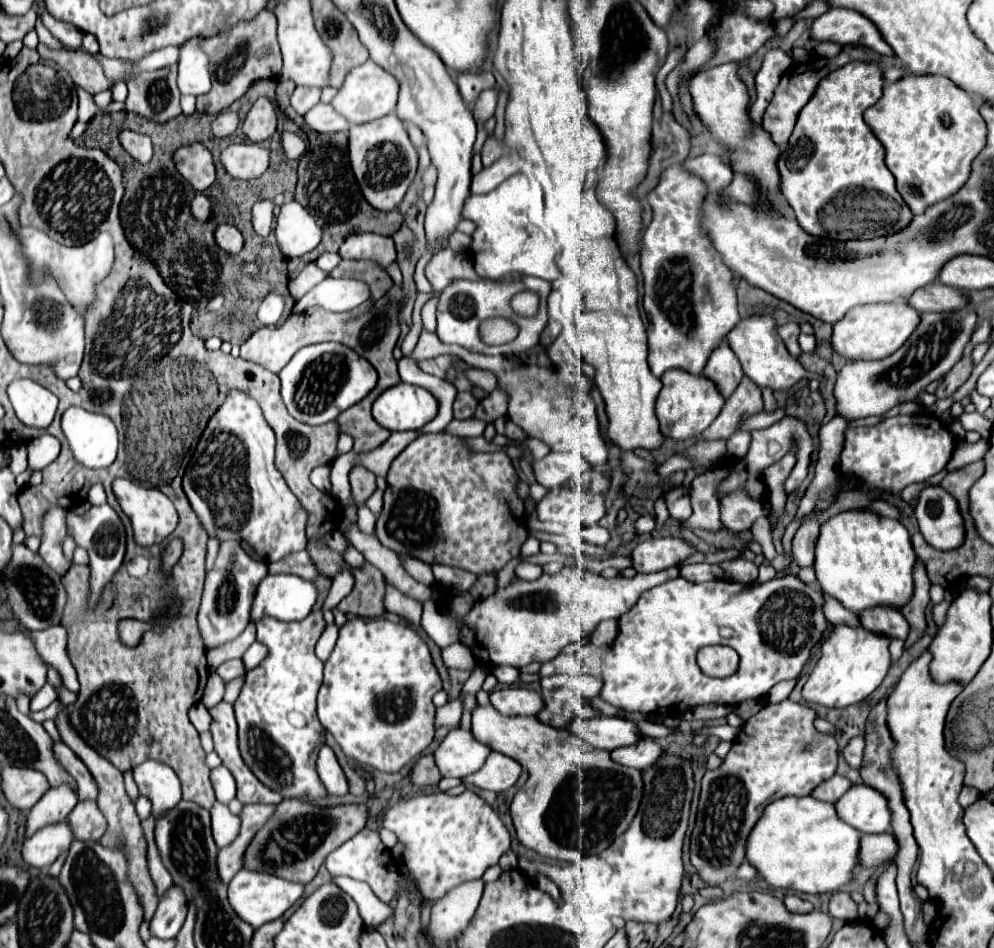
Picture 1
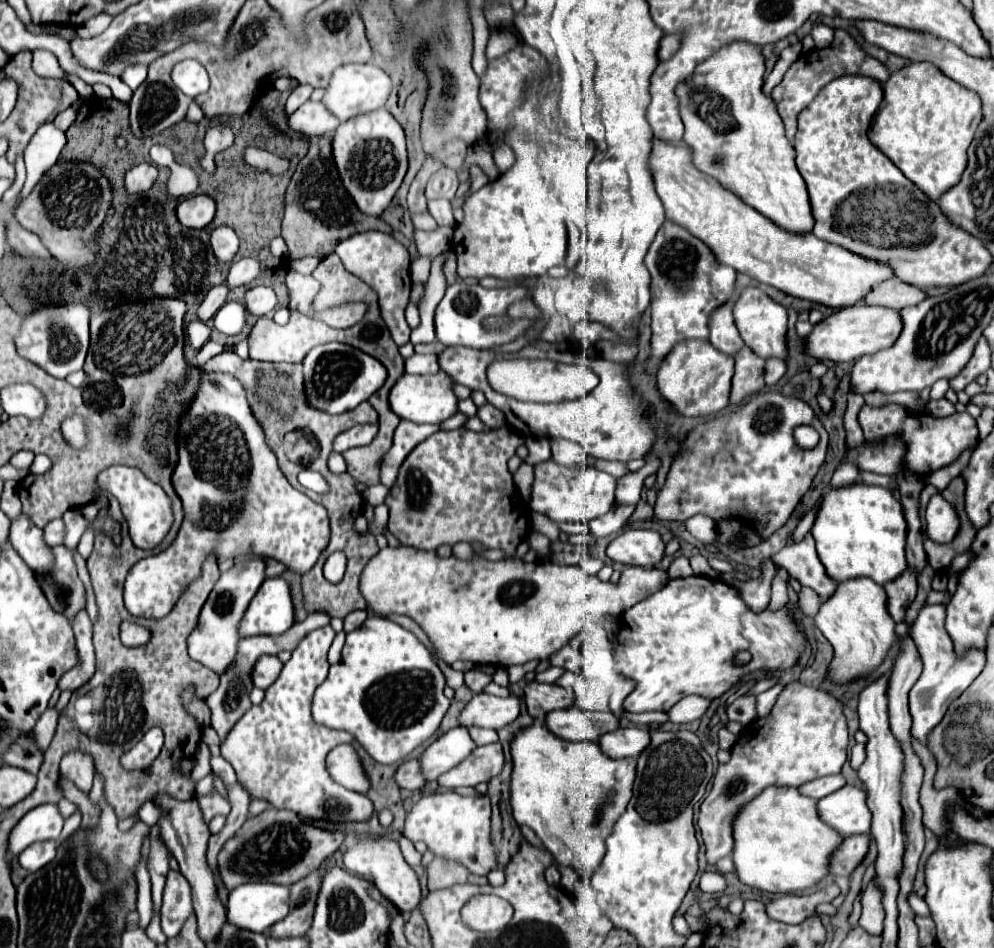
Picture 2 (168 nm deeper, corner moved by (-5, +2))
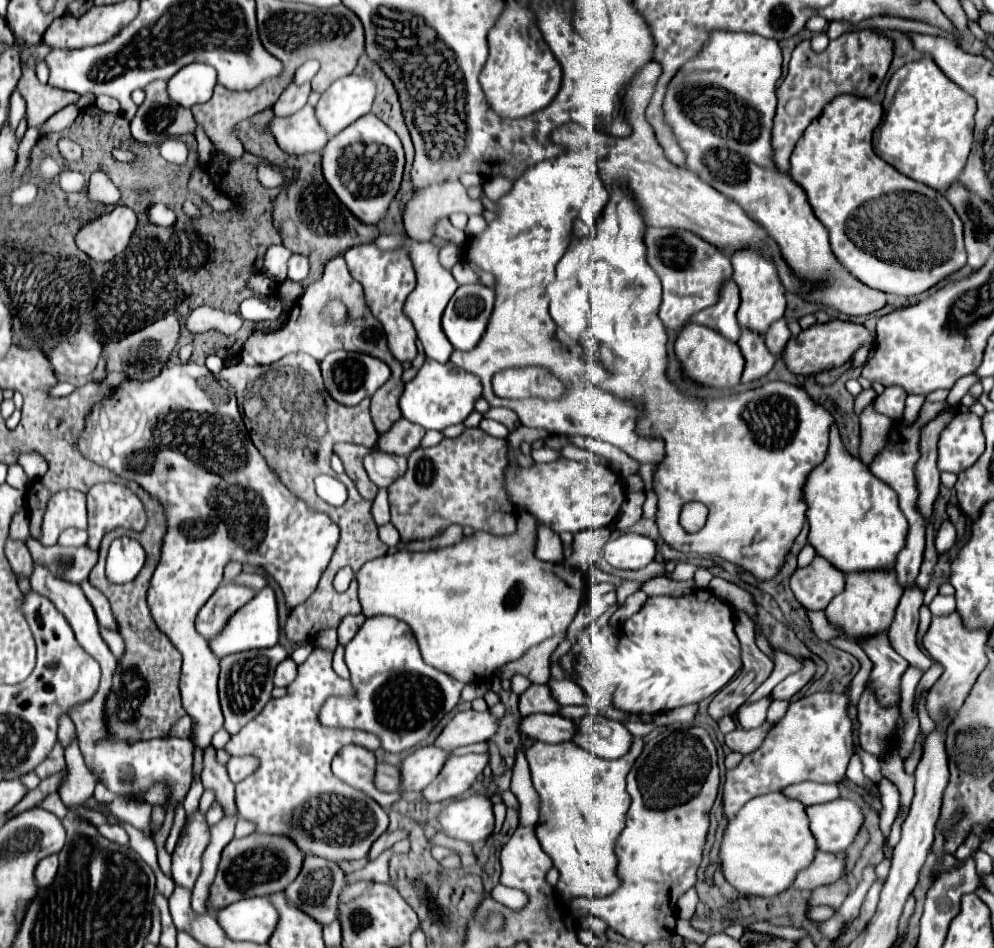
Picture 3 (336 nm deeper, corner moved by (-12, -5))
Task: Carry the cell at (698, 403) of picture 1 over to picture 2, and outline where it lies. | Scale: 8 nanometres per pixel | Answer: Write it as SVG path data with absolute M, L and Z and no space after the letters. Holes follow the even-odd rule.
M683 340L671 348L661 360L657 372L657 386L683 416L709 416L721 412L729 404L729 390L733 378L733 358L711 346L707 340Z

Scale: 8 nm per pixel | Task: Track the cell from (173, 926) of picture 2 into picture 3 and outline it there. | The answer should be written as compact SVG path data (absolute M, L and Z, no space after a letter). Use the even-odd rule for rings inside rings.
M196 813L190 825L186 827L186 835L178 841L172 853L172 879L176 885L184 889L192 889L200 875L200 857L210 841L210 829L206 819Z

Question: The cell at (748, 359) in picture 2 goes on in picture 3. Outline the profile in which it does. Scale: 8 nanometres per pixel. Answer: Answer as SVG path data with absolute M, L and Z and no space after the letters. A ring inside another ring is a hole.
M742 329L742 337L738 341L738 347L740 347L740 351L746 359L746 367L744 367L744 373L742 373L744 385L748 385L756 379L762 379L772 371L776 357L768 353L762 335L756 335L752 331Z

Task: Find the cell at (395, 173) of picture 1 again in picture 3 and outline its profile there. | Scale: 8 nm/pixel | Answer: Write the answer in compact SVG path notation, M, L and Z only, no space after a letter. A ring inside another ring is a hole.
M368 113L328 141L322 171L338 199L364 223L378 223L396 197L404 173L404 149L398 135L376 115Z

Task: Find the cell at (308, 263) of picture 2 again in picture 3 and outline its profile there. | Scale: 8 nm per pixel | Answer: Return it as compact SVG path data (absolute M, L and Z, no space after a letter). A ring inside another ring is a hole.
M292 255L288 261L288 279L302 283L310 273L310 265L308 259L304 255Z

